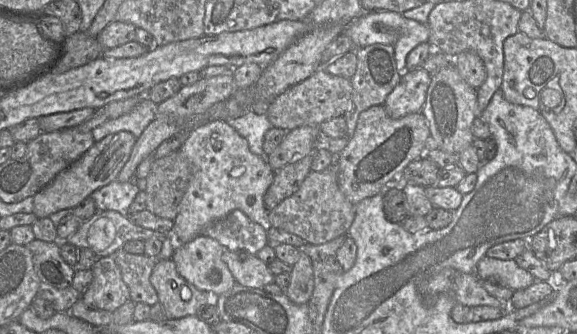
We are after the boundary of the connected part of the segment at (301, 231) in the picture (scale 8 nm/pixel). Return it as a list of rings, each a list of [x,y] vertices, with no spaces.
[[[333,164],[322,172],[310,171],[298,191],[268,212],[267,226],[295,234],[307,244],[319,245],[348,236],[354,217],[355,205],[340,190],[337,167]]]

